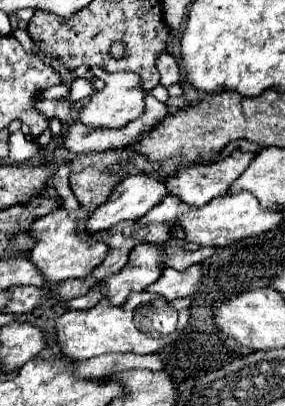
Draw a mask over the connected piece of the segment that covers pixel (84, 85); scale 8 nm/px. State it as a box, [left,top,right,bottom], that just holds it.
[62,79,92,99]

